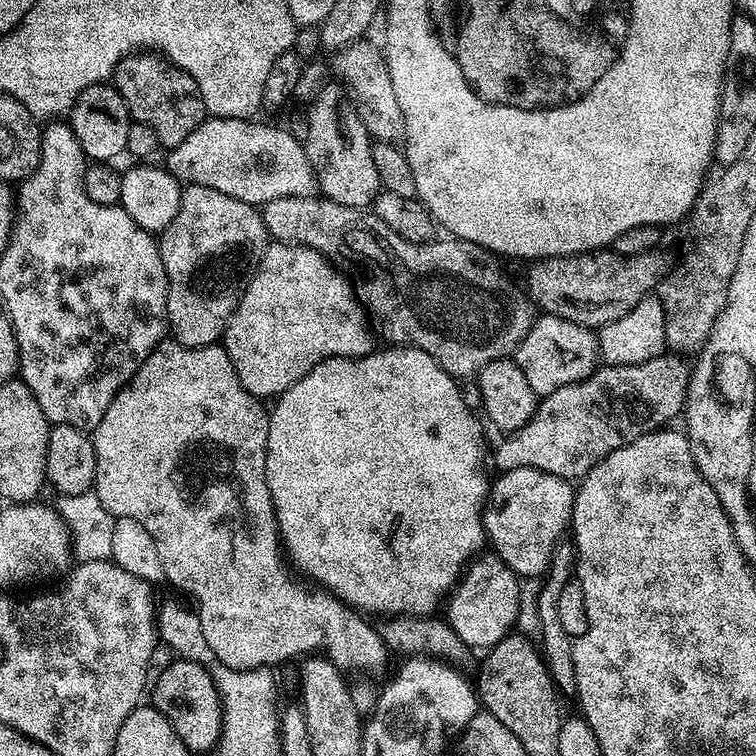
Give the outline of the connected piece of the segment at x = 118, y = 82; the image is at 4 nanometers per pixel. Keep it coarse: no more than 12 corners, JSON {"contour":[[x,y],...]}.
{"contour":[[155,51],[126,55],[114,87],[165,149],[206,119],[189,72]]}

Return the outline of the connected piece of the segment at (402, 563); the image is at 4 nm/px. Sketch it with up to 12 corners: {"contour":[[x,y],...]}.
{"contour":[[415,346],[275,397],[291,567],[427,617],[486,544],[484,428]]}

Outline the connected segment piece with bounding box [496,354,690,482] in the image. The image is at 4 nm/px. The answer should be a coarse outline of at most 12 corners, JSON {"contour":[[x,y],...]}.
{"contour":[[672,354],[600,366],[503,437],[497,469],[583,478],[681,415]]}

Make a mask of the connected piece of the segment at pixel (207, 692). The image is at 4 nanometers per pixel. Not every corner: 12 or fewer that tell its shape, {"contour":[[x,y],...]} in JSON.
{"contour":[[173,659],[151,707],[196,753],[215,747],[222,709],[205,665]]}

